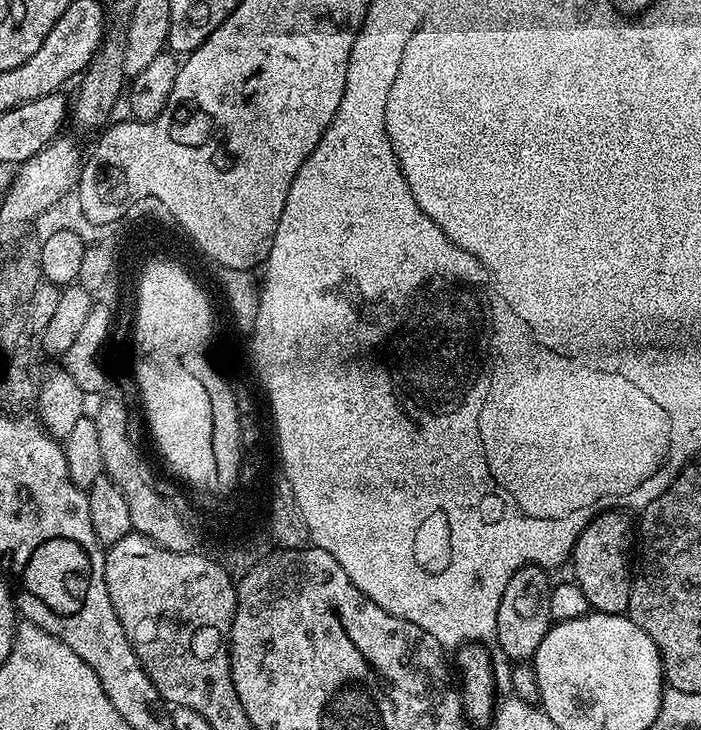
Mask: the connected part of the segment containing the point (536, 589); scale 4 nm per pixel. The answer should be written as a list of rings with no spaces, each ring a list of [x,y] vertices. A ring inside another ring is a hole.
[[[519,568],[510,578],[510,582],[506,582],[506,590],[502,590],[502,598],[498,602],[494,644],[497,644],[512,662],[531,661],[538,646],[542,646],[542,638],[546,638],[549,628],[554,623],[550,614],[548,576],[549,573],[543,568]]]

